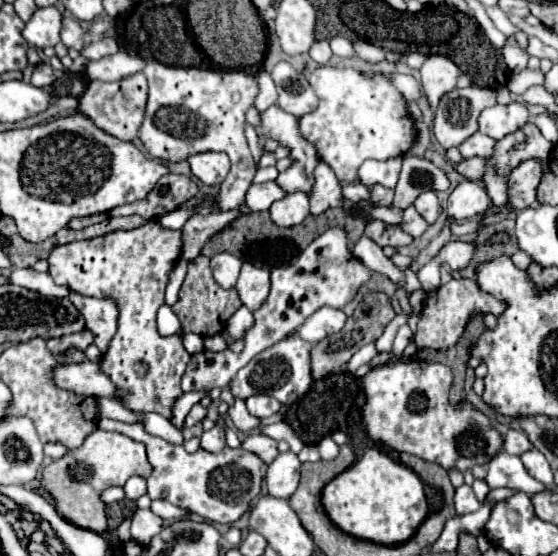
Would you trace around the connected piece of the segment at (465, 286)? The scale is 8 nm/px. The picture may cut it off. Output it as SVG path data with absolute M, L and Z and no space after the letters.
M460 278L460 280L450 280L448 284L440 286L436 292L428 294L426 298L426 304L424 304L424 310L420 314L420 320L418 320L418 330L414 334L414 342L416 346L422 350L422 348L434 348L434 350L446 350L450 346L454 346L464 330L464 324L468 322L468 318L472 314L488 314L492 312L494 316L502 314L504 312L504 302L496 300L492 294L488 292L482 292L478 288L476 282L472 280L466 280L466 278Z

